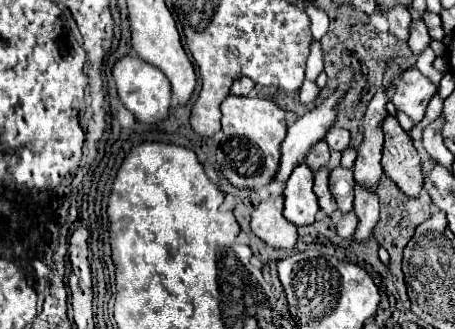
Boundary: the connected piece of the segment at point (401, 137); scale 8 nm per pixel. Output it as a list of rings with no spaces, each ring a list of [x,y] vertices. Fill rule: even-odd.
[[[388,115],[384,121],[384,155],[382,167],[386,175],[408,195],[418,197],[422,183],[422,167],[418,151],[410,139],[410,135],[400,127],[398,119]]]

